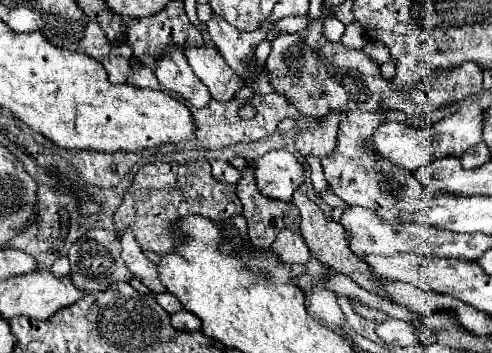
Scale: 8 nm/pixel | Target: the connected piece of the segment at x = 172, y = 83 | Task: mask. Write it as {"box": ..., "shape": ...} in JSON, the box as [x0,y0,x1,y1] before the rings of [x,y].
{"box":[154,45,210,107],"shape":[[[168,45],[164,55],[156,59],[156,69],[154,69],[158,81],[170,89],[180,93],[190,105],[194,107],[204,107],[210,99],[208,87],[194,75],[192,67],[188,65],[184,53],[180,47]]]}

